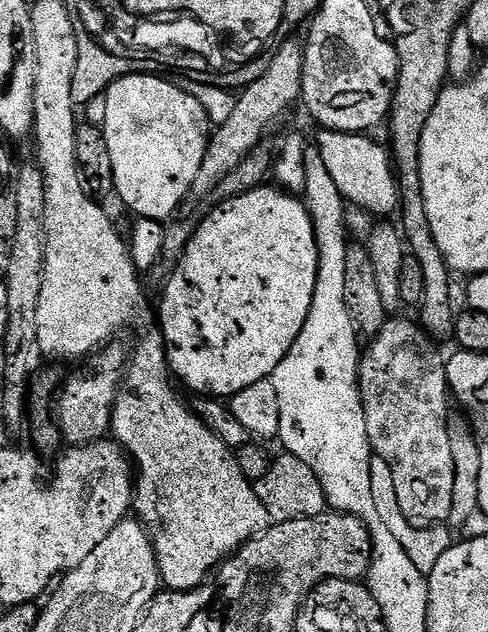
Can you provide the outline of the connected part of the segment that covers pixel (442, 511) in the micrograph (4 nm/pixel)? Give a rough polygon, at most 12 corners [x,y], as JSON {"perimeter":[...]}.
{"perimeter":[[404,316],[360,356],[373,455],[402,515],[454,501],[445,355]]}

